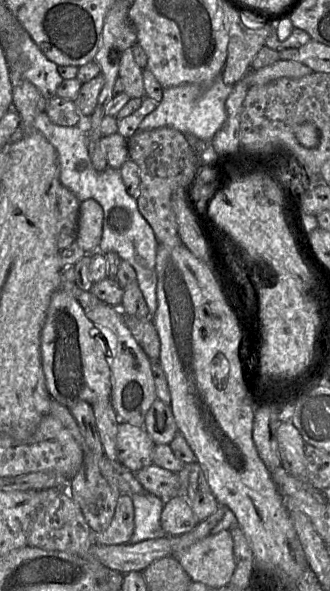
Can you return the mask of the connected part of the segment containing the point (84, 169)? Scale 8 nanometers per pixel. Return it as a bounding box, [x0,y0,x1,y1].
[34,112,158,317]

